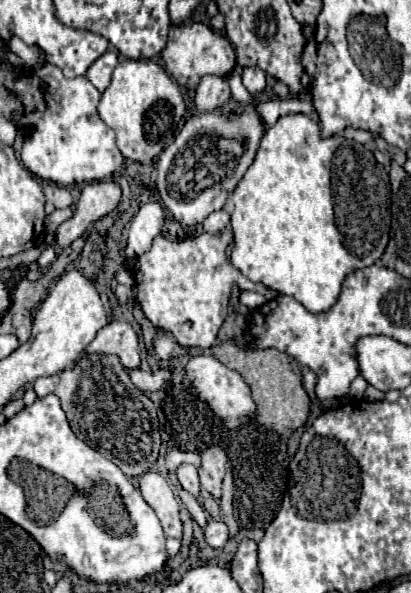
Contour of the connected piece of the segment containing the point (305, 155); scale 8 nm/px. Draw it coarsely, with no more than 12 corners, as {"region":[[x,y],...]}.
{"region":[[280,116],[230,264],[308,312],[388,246],[372,152]]}

